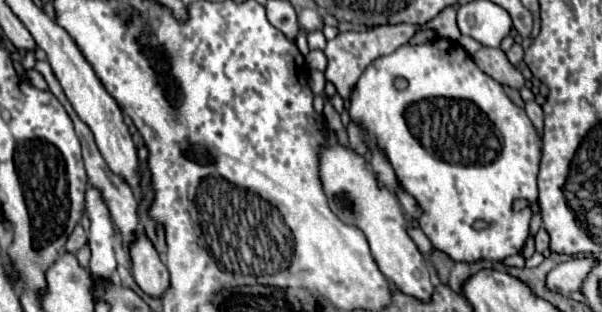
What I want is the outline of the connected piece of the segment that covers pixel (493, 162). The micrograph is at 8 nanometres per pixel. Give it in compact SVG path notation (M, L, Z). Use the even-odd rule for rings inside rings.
M435 38L435 40L425 42L425 44L403 44L393 54L377 58L375 62L371 62L367 66L367 70L361 74L359 82L355 84L355 88L351 92L349 114L351 114L351 120L367 134L369 150L379 152L389 160L389 164L393 166L395 176L399 180L399 186L417 200L419 208L423 210L421 216L419 216L419 228L431 240L435 250L445 252L455 262L475 262L475 260L481 260L481 258L501 260L505 256L513 256L513 254L521 252L521 248L527 240L527 234L529 234L529 220L531 220L531 214L533 214L531 204L537 200L537 172L539 172L539 160L541 160L541 144L539 144L537 132L535 132L531 120L527 118L525 110L515 106L507 98L503 86L497 80L493 80L491 76L487 76L485 72L481 72L477 68L477 64L471 60L471 56L463 50L463 46L459 42L451 42L447 38ZM397 78L407 80L407 86L403 90L397 88ZM515 198L525 198L529 202L529 206L519 210L519 212L513 212L511 204L513 204ZM479 220L485 220L489 224L489 228L485 228L485 230L477 228Z

